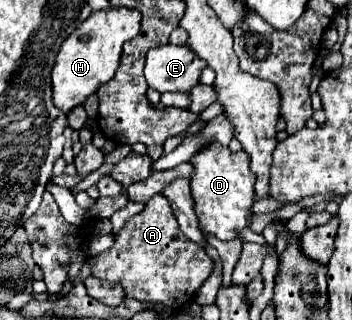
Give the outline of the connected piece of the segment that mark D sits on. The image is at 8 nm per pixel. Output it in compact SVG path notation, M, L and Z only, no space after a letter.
M215 141L203 145L193 159L189 161L193 165L191 173L191 195L195 203L195 215L199 221L199 227L221 241L229 241L237 237L237 229L247 227L251 219L251 207L255 199L255 175L249 169L249 159L245 151L233 153L229 147L223 147Z

